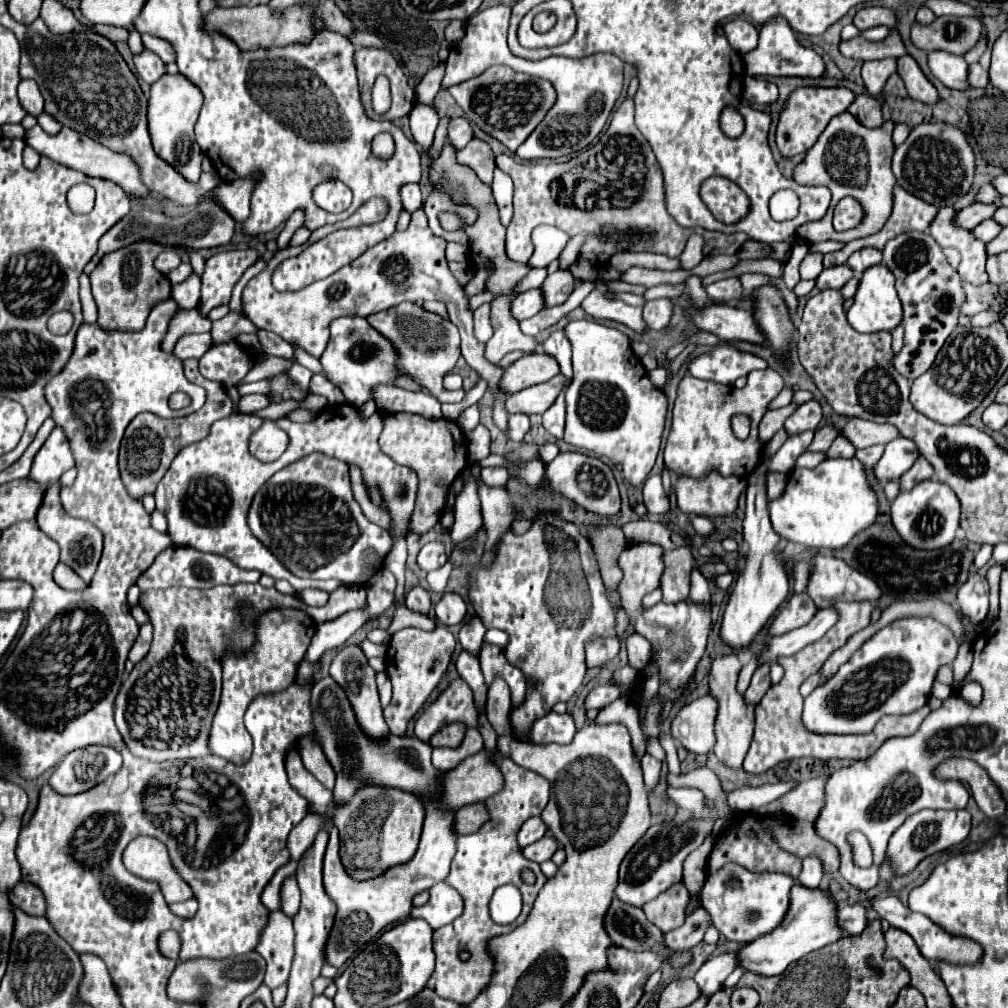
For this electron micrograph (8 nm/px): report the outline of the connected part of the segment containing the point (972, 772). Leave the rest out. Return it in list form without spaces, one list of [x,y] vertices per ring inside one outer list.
[[[948,759],[938,767],[938,775],[950,773],[952,779],[966,781],[972,789],[972,795],[976,799],[976,805],[992,819],[1004,815],[1006,801],[998,789],[998,785],[988,777],[988,773],[974,761],[966,759]]]

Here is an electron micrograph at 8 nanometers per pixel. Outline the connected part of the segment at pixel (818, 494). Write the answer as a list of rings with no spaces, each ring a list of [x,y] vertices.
[[[852,457],[852,459],[824,459],[814,469],[794,469],[788,475],[788,483],[786,483],[782,495],[768,503],[768,511],[770,511],[772,527],[782,539],[794,541],[794,543],[800,543],[806,547],[814,547],[814,549],[840,549],[858,531],[870,527],[876,521],[878,501],[866,481],[862,463],[856,457]]]

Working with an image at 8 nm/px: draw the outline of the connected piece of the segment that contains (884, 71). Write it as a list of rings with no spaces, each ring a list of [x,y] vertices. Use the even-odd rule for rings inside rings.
[[[894,58],[867,61],[863,64],[863,81],[869,94],[880,93],[887,79],[897,71]]]

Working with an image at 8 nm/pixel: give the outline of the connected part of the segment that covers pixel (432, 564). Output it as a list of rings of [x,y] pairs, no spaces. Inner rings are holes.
[[[428,543],[428,545],[424,545],[422,551],[420,551],[420,555],[418,555],[418,565],[424,571],[440,569],[446,561],[448,561],[448,557],[446,557],[444,547],[440,543]]]

